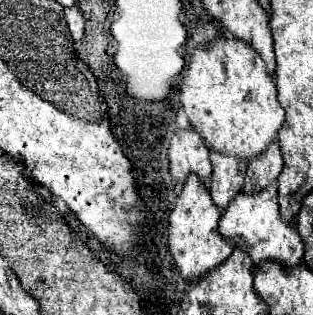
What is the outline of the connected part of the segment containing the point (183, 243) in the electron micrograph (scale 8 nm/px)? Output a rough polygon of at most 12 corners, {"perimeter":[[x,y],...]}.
{"perimeter":[[190,174],[168,216],[168,246],[186,282],[220,266],[234,244]]}

